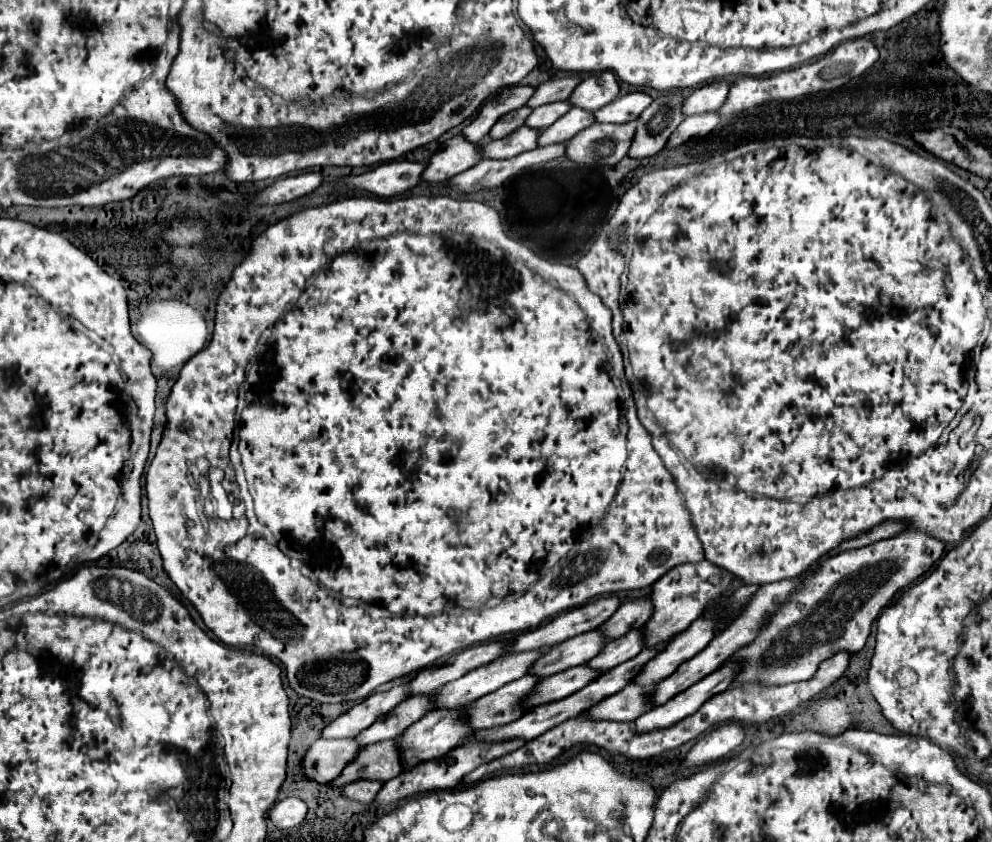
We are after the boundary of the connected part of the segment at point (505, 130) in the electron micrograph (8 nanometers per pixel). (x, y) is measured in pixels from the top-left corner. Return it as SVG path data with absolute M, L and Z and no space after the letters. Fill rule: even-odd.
M522 106L522 108L514 110L514 112L510 112L510 114L504 114L504 116L492 126L492 130L490 130L488 136L490 136L492 140L496 140L496 138L504 138L504 136L512 134L514 130L518 130L518 128L524 124L524 120L528 118L530 112L532 112L532 110L530 110L528 106Z

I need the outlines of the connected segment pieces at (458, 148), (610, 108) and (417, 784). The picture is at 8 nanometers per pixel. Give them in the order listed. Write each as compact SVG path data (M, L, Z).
M454 136L446 140L440 150L430 158L426 170L422 172L422 180L426 182L444 182L470 166L480 162L478 146L466 142L462 136Z
M630 92L626 96L620 96L618 100L610 102L608 106L594 112L596 124L626 124L638 118L642 110L650 106L652 98L644 92Z
M512 740L512 742L468 742L464 746L458 746L450 752L446 752L442 758L422 762L414 770L402 772L396 778L392 778L390 782L386 782L376 796L376 804L380 804L380 806L394 804L402 798L408 798L408 796L414 796L414 794L420 794L420 792L430 792L430 790L452 790L460 784L460 778L464 778L470 770L478 768L480 764L492 762L500 756L506 756L506 754L522 748L524 744L526 744L524 740Z

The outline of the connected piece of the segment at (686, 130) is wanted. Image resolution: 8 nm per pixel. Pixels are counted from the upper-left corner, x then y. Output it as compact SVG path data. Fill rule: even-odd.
M698 114L698 116L690 116L690 118L686 118L686 120L672 132L672 136L670 136L668 142L666 142L666 148L678 148L680 144L688 142L690 138L704 136L704 134L708 134L718 122L720 122L718 114Z

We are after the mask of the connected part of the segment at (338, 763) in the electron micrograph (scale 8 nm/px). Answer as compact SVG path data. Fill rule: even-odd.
M320 738L314 744L310 744L310 748L302 758L304 778L310 782L326 784L334 780L342 772L342 768L350 760L354 760L356 754L358 754L358 746L354 738L346 738L346 740Z

